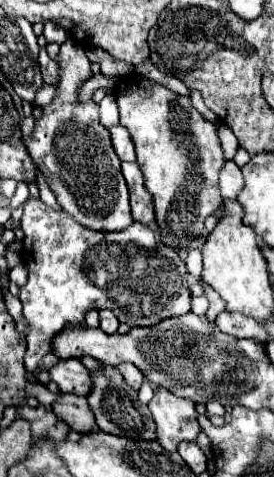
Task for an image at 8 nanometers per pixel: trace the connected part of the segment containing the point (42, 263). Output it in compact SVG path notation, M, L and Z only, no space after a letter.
M29 197L23 203L21 227L25 233L23 261L29 269L29 279L27 285L19 289L19 299L23 303L23 317L31 325L25 353L25 369L29 373L33 373L41 357L53 349L53 337L67 325L83 325L83 317L89 309L109 309L121 323L129 323L131 327L151 327L167 317L177 317L191 309L191 293L187 287L187 269L183 259L175 249L159 245L159 241L155 241L155 231L147 225L133 223L127 227L127 231L123 229L119 233L91 231L79 225L67 211L53 209L39 197Z

